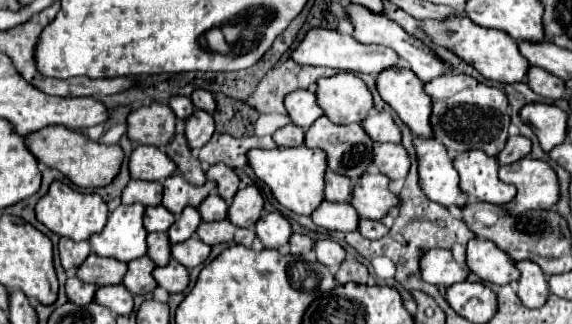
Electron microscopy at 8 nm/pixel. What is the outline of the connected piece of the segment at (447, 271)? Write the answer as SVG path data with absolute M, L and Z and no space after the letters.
M431 249L421 257L421 275L427 283L433 283L441 289L447 289L455 283L461 283L469 277L469 267L453 259L451 251Z

